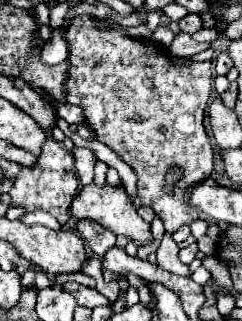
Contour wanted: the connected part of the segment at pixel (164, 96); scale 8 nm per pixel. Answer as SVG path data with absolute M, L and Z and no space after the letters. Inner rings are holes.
M76 16L66 26L66 40L70 48L70 72L66 80L66 100L78 104L84 110L86 124L94 128L96 140L112 148L128 166L134 168L138 176L138 198L134 206L150 206L166 226L166 232L176 232L184 224L198 220L198 212L188 206L188 190L206 180L212 174L214 152L210 136L204 128L204 108L212 94L214 62L206 60L200 64L180 66L172 64L158 44L150 40L134 40L120 30L100 30L94 26L90 16ZM172 168L182 170L182 178L174 186L172 194L166 192L166 174Z

